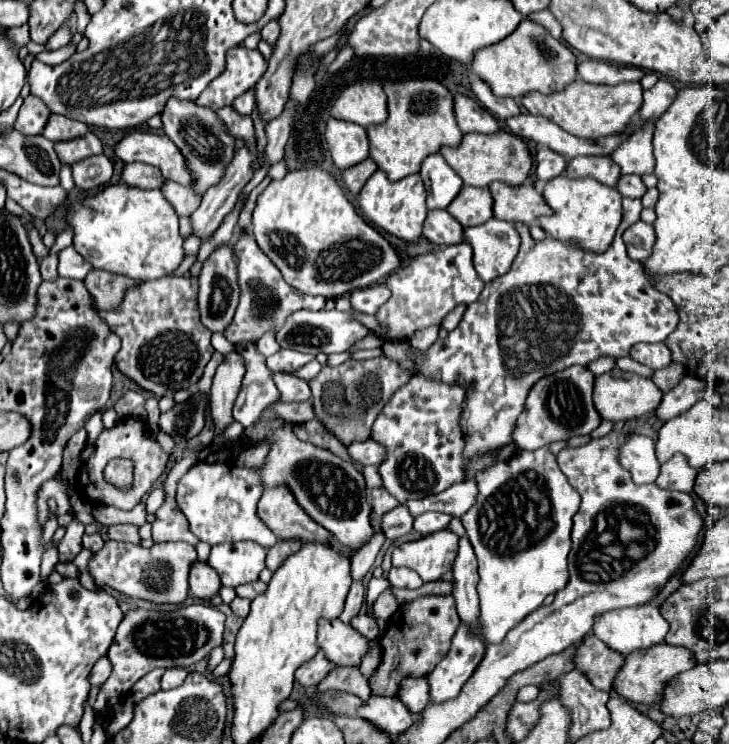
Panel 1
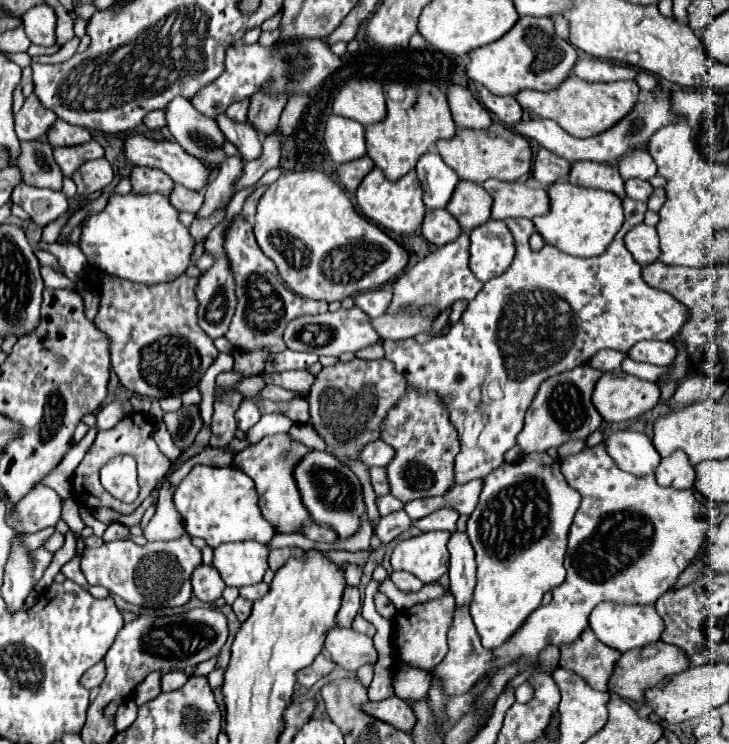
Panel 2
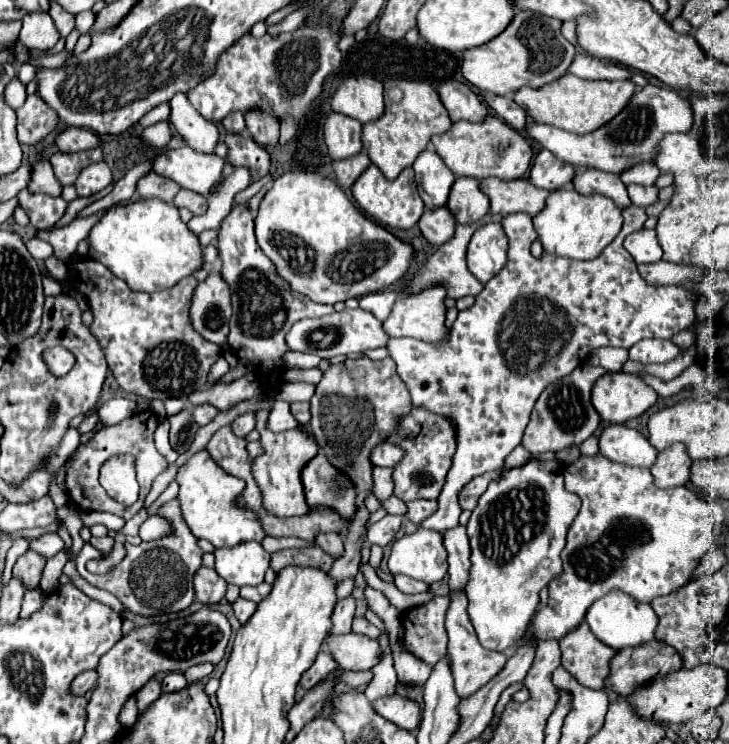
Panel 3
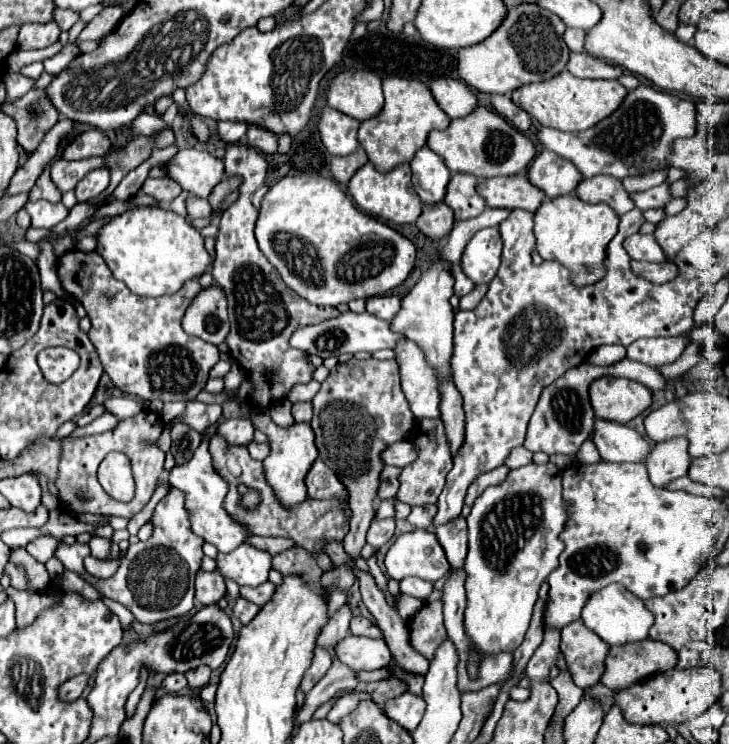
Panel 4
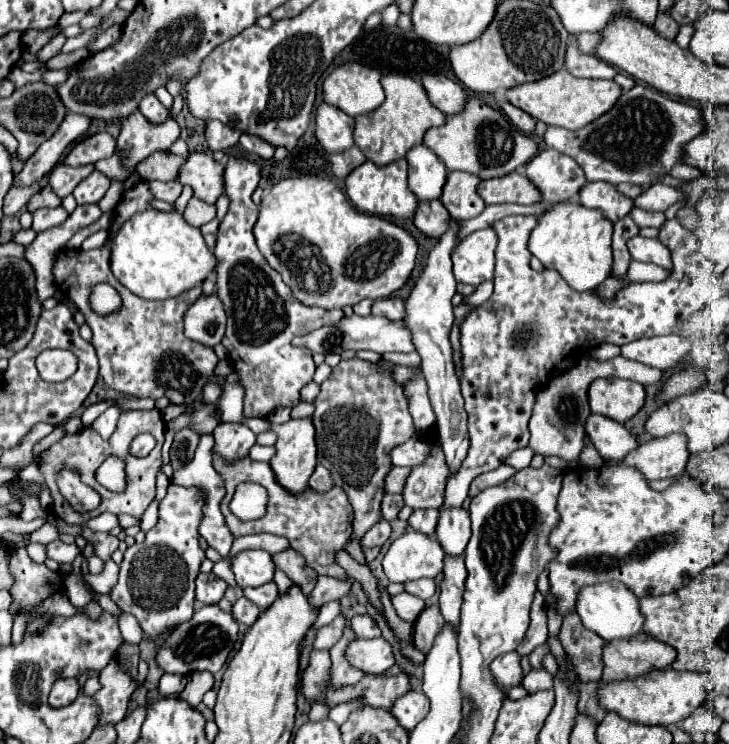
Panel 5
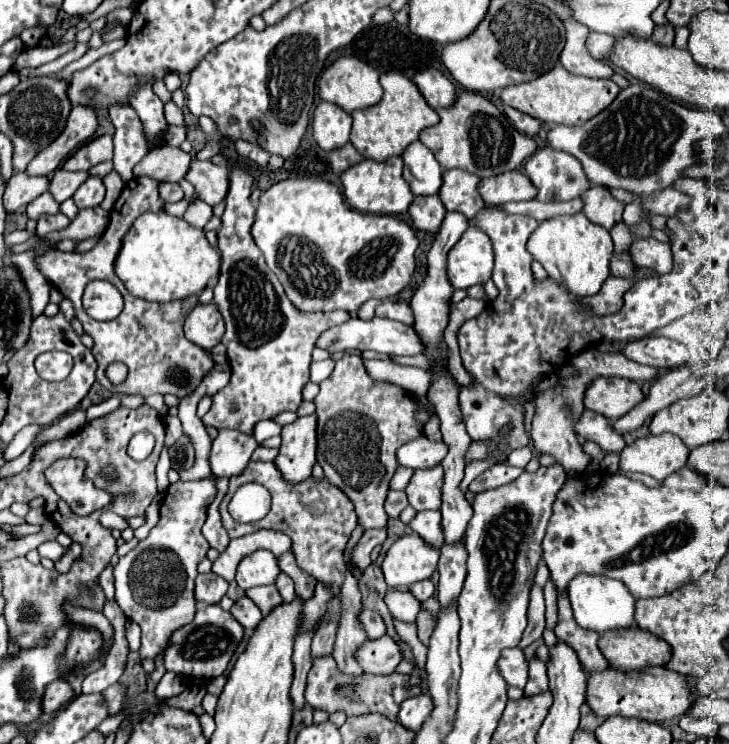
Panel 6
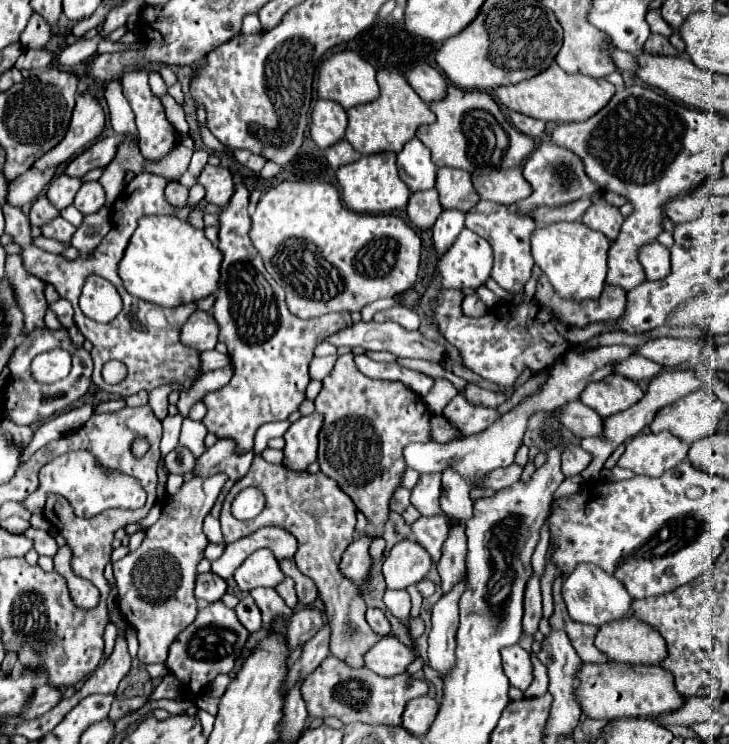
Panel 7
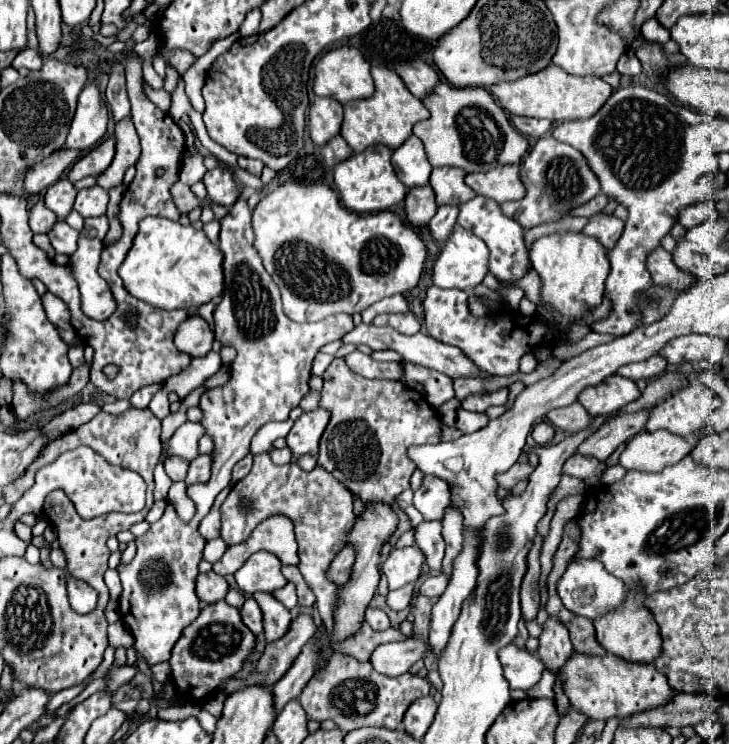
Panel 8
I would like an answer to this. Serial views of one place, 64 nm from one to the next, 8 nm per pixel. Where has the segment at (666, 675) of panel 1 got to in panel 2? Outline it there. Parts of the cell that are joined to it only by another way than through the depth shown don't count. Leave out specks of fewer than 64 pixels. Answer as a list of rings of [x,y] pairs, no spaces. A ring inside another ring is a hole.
[[[658,642],[654,644],[656,646],[656,654],[650,656],[650,658],[640,658],[640,650],[634,648],[626,654],[622,654],[622,658],[618,660],[616,664],[616,670],[608,682],[608,692],[612,694],[618,694],[620,698],[626,698],[626,700],[634,700],[634,702],[644,702],[646,696],[644,692],[648,688],[654,688],[656,684],[660,684],[664,678],[668,676],[674,676],[686,668],[690,668],[690,658],[676,646],[670,646],[666,642]]]

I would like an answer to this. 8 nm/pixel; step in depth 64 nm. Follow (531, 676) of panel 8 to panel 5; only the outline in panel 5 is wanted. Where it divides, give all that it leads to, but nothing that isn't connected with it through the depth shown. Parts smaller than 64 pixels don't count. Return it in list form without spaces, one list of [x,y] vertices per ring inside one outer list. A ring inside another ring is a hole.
[[[506,652],[498,656],[490,664],[490,672],[494,672],[494,680],[502,686],[518,686],[522,682],[522,666],[520,666],[520,656],[516,652]]]

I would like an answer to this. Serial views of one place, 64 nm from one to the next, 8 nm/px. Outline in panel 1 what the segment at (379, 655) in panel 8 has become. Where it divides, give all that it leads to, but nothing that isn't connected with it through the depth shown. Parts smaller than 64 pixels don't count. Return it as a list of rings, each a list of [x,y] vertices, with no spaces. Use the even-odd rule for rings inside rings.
[[[320,620],[318,646],[332,664],[358,666],[368,650],[368,640],[342,620]]]

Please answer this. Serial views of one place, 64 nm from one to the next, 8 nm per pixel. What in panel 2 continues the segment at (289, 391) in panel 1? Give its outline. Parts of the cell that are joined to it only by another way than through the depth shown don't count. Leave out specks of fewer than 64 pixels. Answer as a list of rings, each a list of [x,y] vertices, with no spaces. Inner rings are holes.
[[[290,370],[290,372],[278,372],[278,374],[264,374],[266,382],[272,382],[280,388],[288,388],[290,392],[302,392],[302,398],[308,396],[308,390],[314,382],[314,376],[306,370]]]

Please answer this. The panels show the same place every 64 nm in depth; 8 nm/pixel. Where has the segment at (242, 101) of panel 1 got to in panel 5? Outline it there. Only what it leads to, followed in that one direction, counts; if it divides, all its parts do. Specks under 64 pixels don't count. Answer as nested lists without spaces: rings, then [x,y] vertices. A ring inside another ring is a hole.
[[[208,120],[206,122],[206,140],[208,140],[208,152],[216,150],[228,150],[232,148],[242,132],[234,132],[234,128],[218,122],[218,120]]]

